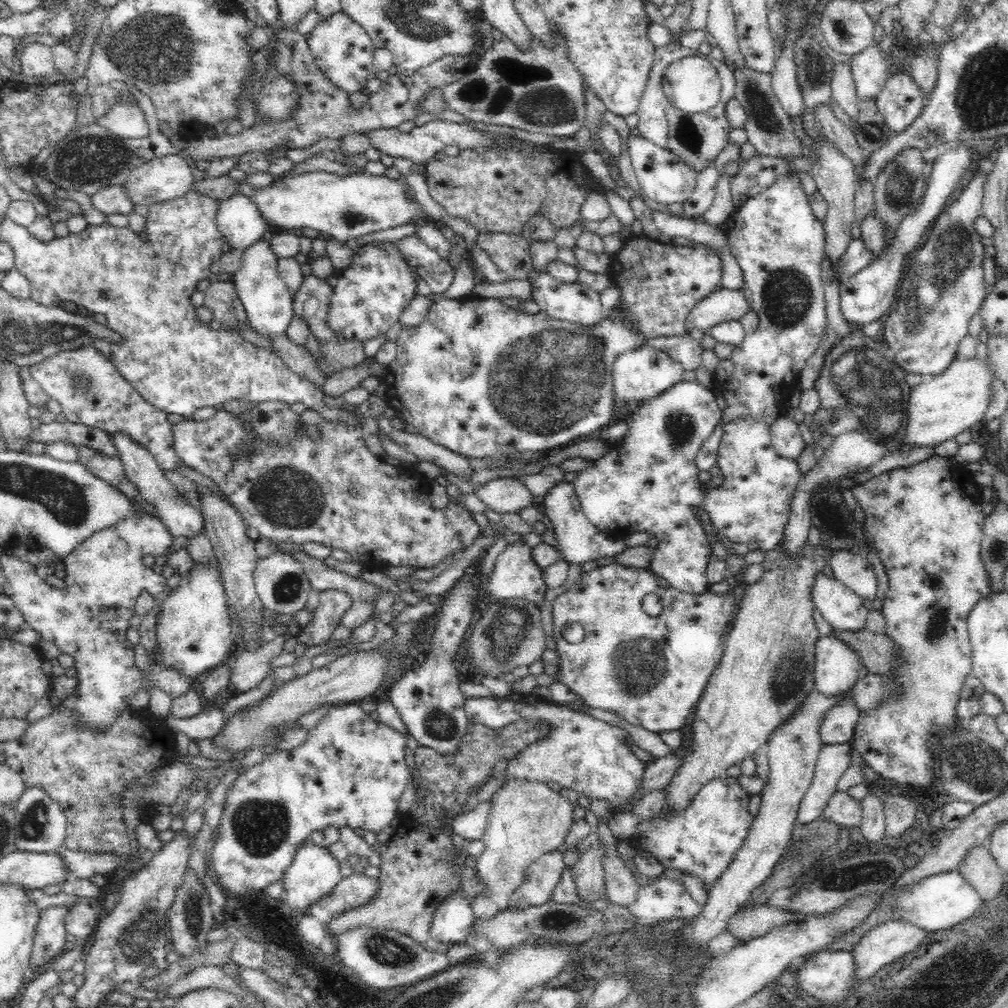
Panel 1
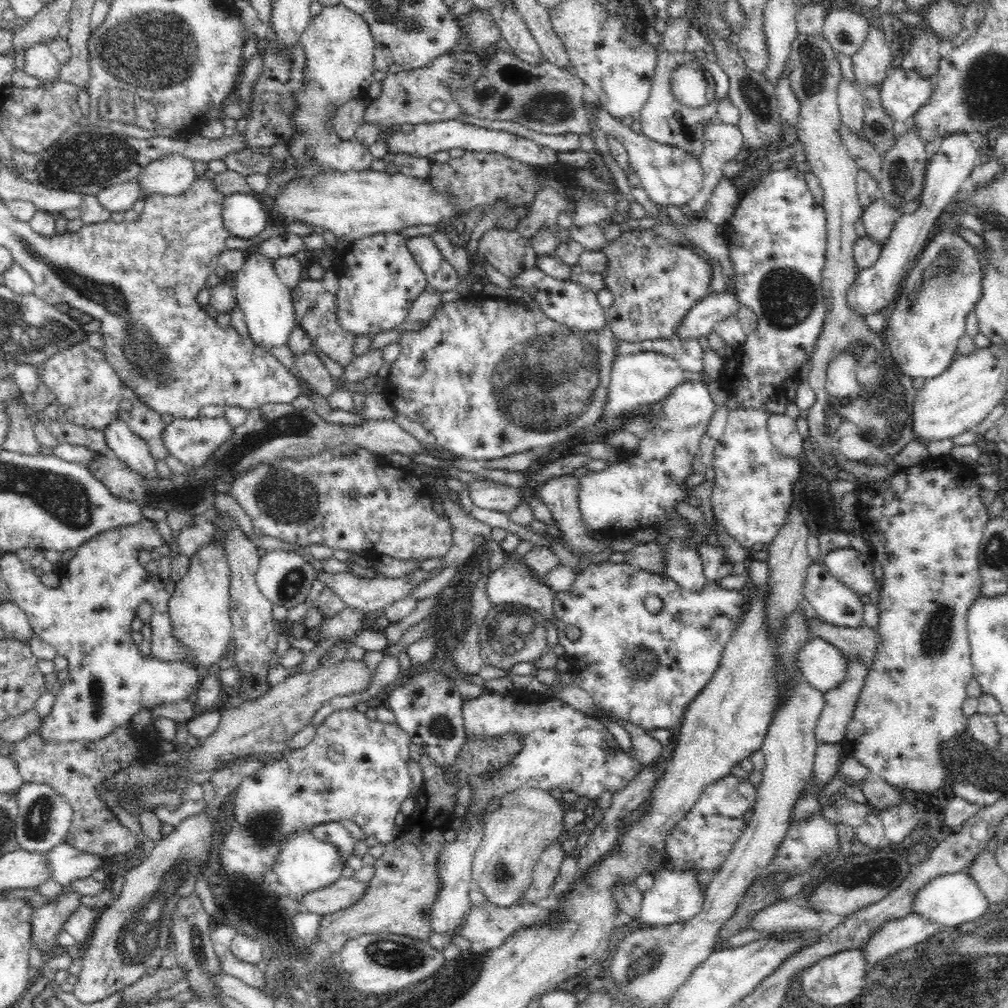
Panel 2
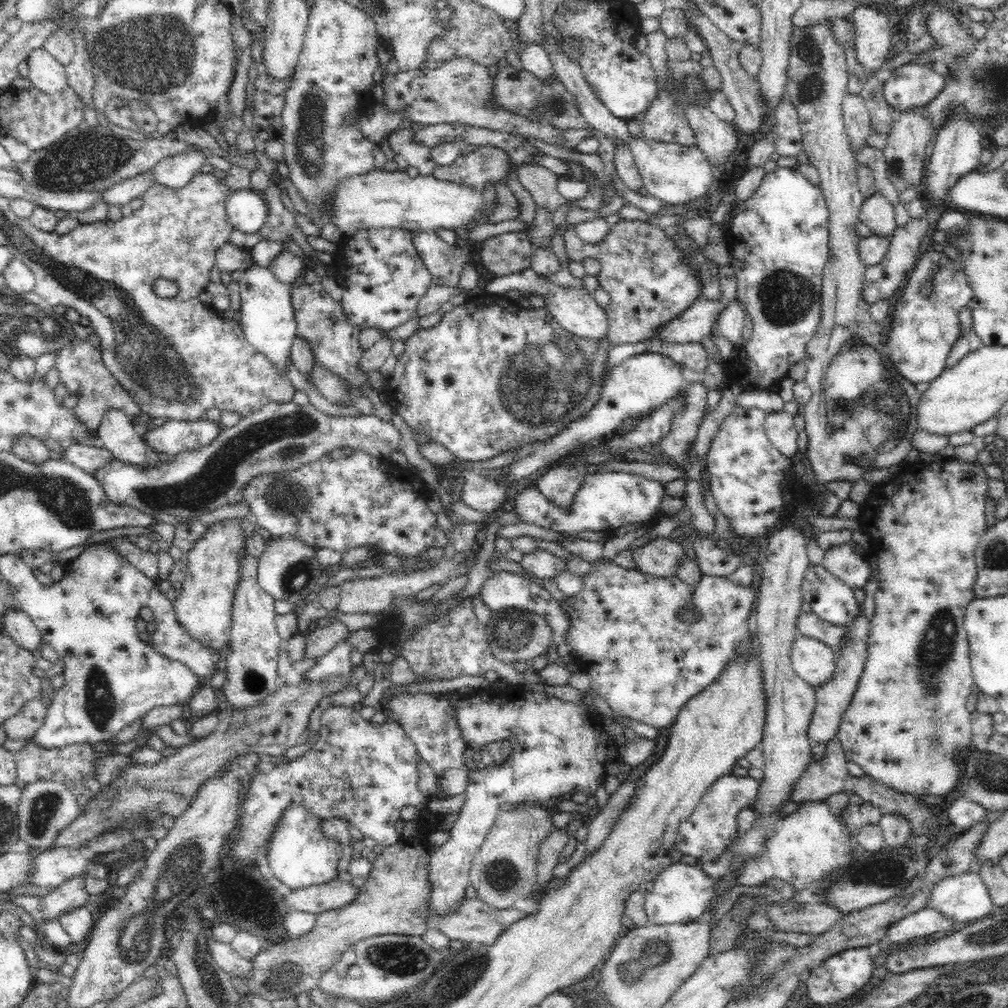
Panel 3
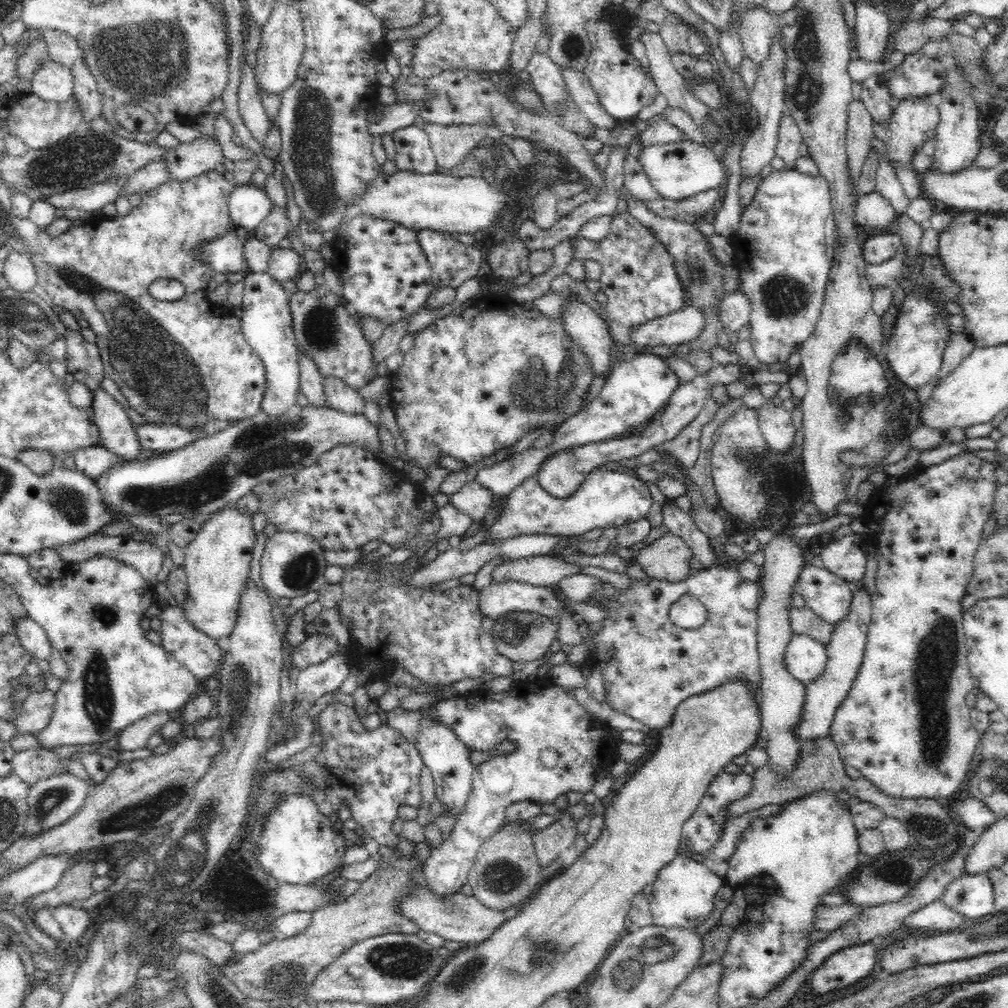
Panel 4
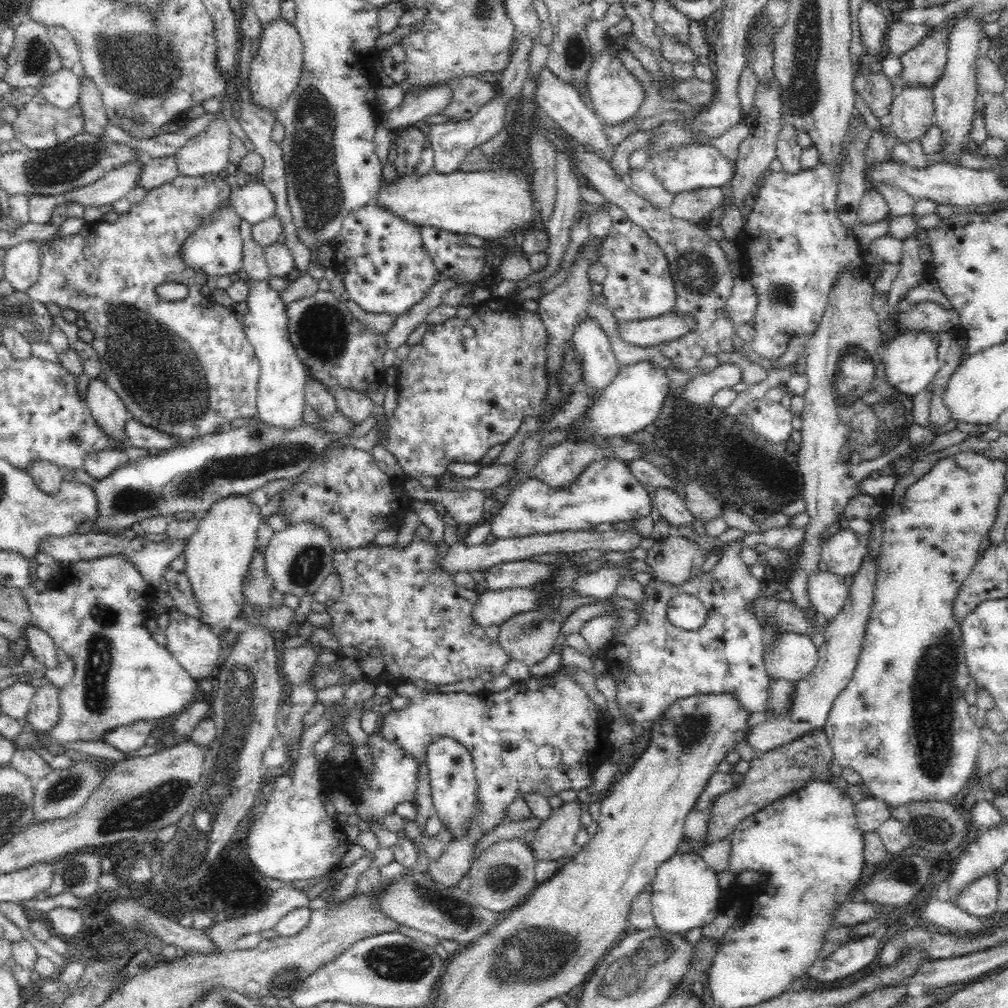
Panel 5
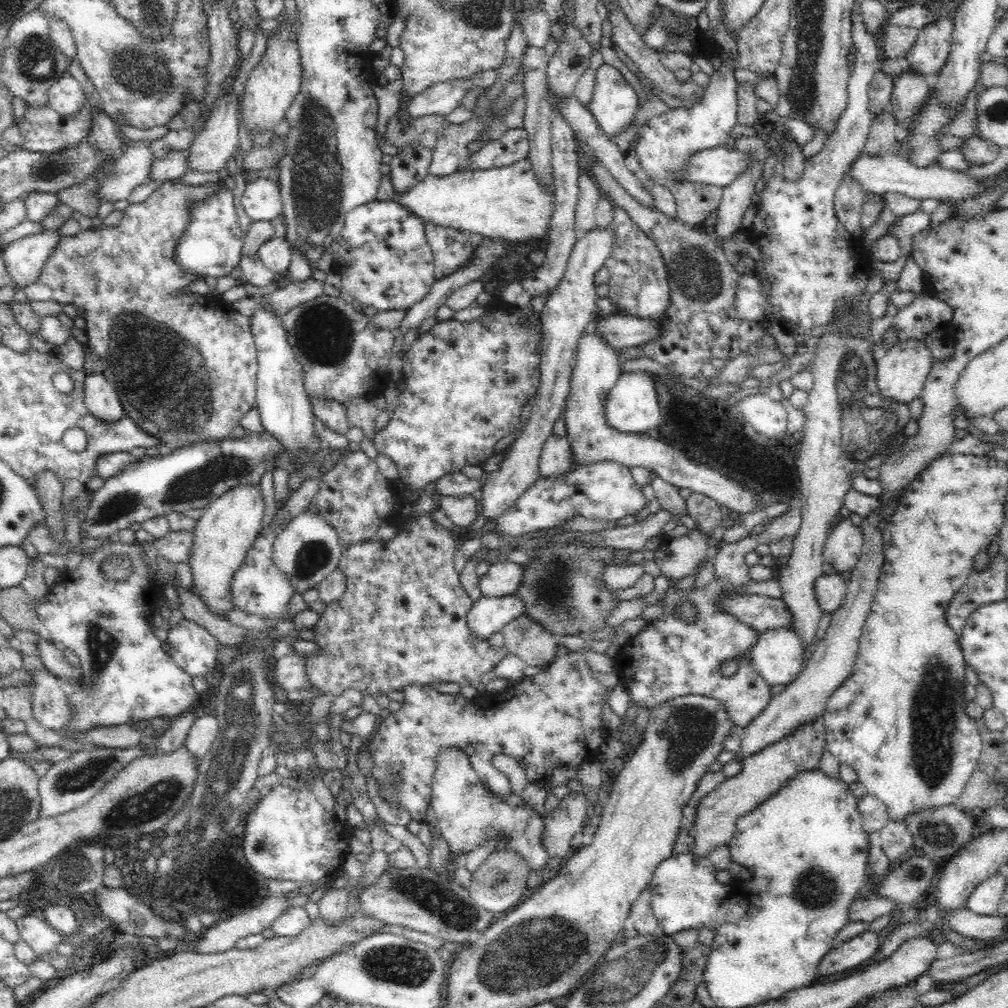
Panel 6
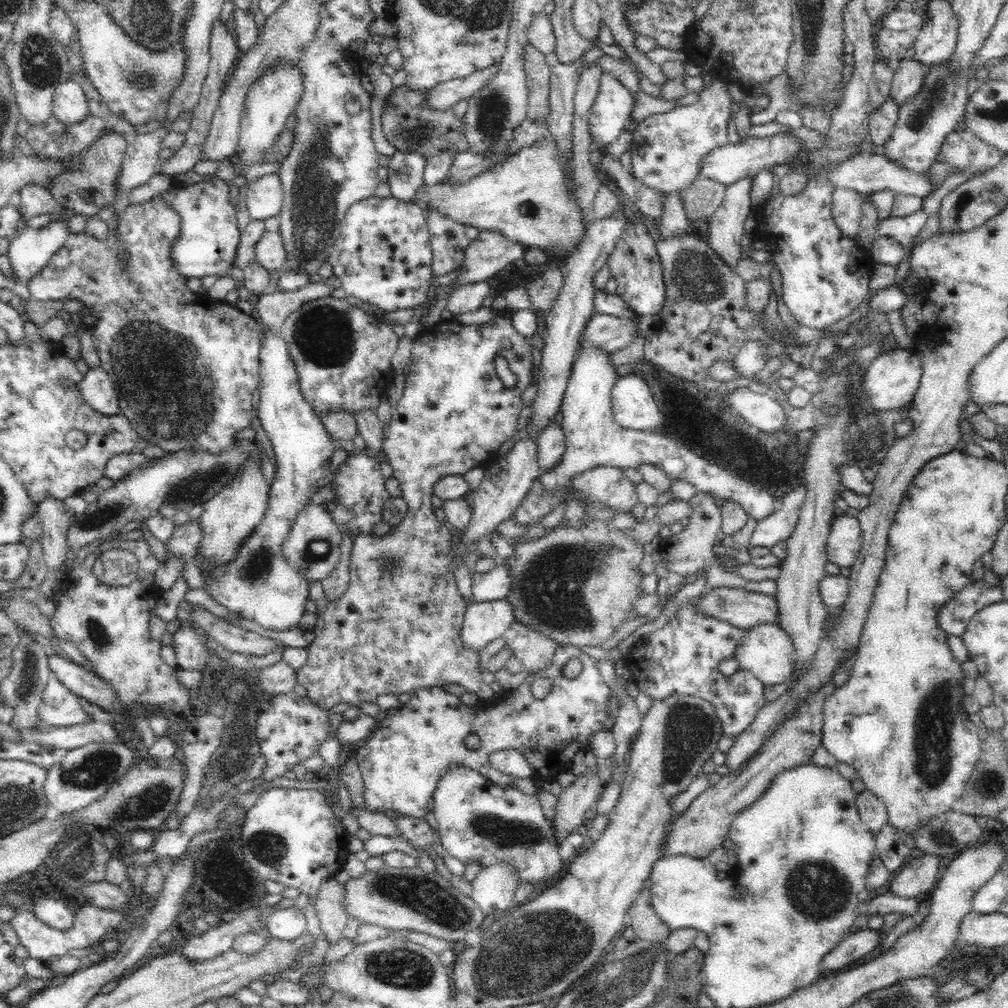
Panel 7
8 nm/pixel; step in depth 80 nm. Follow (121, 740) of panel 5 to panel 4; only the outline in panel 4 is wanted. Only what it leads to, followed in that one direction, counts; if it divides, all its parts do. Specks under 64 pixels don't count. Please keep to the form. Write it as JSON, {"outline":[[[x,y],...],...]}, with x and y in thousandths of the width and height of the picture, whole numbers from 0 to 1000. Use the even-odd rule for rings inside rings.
{"outline":[[[160,706],[141,711],[134,717],[125,720],[123,725],[115,728],[116,740],[121,745],[145,742],[147,733],[165,718],[171,711],[171,707]]]}

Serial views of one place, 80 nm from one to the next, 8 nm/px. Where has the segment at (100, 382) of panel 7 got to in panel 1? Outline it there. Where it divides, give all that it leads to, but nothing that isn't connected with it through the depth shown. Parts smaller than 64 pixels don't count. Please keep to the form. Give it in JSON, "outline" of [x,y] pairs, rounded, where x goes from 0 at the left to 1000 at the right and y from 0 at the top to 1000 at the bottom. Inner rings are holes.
{"outline":[[[115,427],[113,431],[109,431],[109,436],[113,439],[113,443],[117,445],[117,454],[122,458],[124,467],[126,468],[126,476],[129,477],[141,491],[145,498],[149,498],[155,502],[158,511],[161,513],[161,518],[165,521],[168,530],[172,535],[178,533],[188,533],[200,526],[200,506],[192,500],[188,501],[187,497],[183,497],[175,483],[163,473],[159,461],[154,457],[154,454],[149,450],[143,441],[135,438],[128,431]]]}

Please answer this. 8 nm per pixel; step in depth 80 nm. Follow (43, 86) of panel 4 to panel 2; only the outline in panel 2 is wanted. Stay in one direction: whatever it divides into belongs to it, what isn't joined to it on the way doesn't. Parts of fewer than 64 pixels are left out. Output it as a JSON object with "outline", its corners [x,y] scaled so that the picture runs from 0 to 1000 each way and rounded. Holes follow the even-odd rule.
{"outline":[[[46,42],[24,50],[21,62],[25,65],[26,73],[42,80],[42,84],[60,80],[59,71],[62,69],[62,64],[53,56]]]}

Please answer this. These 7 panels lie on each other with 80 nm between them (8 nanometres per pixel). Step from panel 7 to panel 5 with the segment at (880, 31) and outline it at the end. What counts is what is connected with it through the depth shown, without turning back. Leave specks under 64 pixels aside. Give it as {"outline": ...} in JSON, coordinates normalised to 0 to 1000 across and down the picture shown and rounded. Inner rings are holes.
{"outline":[[[886,21],[879,32],[879,53],[895,57],[925,30],[925,25],[902,25]]]}

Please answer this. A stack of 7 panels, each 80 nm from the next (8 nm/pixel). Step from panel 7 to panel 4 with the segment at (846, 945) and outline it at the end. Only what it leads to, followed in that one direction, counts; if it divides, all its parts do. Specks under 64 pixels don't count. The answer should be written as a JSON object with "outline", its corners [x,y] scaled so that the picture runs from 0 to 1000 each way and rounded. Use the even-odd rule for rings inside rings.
{"outline":[[[870,934],[855,935],[833,940],[803,967],[802,974],[806,978],[809,989],[825,986],[841,980],[853,970],[861,968],[869,954]]]}

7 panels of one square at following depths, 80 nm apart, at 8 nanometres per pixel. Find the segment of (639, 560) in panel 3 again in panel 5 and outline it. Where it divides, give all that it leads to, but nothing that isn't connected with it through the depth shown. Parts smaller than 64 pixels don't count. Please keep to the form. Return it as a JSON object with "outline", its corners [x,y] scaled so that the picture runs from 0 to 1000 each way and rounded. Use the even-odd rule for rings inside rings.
{"outline":[[[666,531],[660,535],[653,535],[647,545],[643,546],[643,552],[640,556],[647,562],[646,569],[649,574],[673,581],[683,575],[688,562],[688,554],[692,551],[700,551],[692,540],[687,536]]]}

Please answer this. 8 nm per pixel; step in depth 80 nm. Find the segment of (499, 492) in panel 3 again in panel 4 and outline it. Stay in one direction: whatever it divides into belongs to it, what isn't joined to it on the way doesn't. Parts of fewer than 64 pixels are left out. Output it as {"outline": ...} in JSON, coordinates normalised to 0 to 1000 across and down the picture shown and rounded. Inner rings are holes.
{"outline":[[[472,477],[460,480],[452,489],[443,490],[444,499],[463,510],[465,516],[477,516],[488,500],[489,488]]]}

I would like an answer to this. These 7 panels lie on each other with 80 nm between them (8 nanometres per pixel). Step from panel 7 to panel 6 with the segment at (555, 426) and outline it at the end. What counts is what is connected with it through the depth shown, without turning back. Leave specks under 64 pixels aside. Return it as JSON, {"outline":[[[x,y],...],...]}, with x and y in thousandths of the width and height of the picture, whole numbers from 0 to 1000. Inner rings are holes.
{"outline":[[[546,429],[538,440],[535,465],[542,474],[552,474],[568,465],[567,447],[565,447],[565,439],[562,433]]]}

